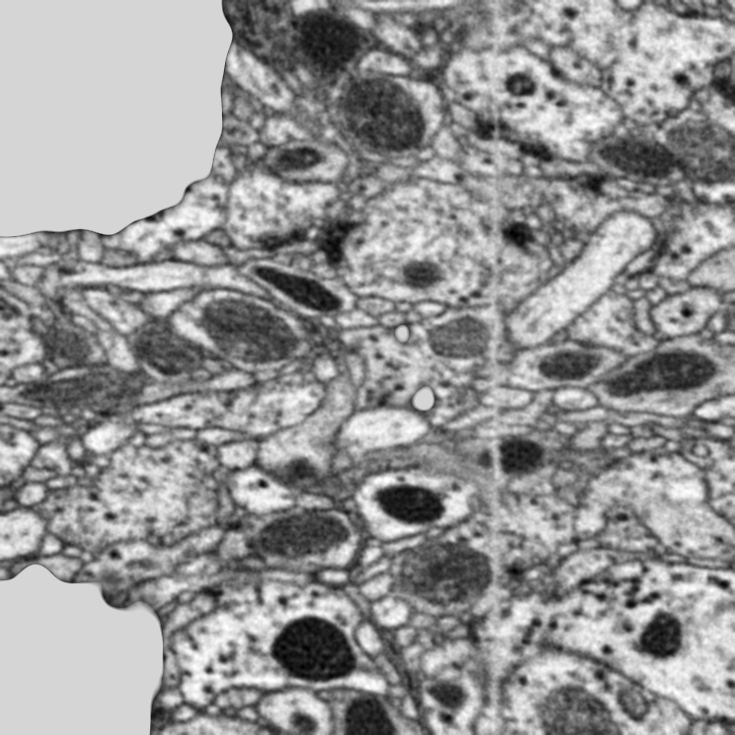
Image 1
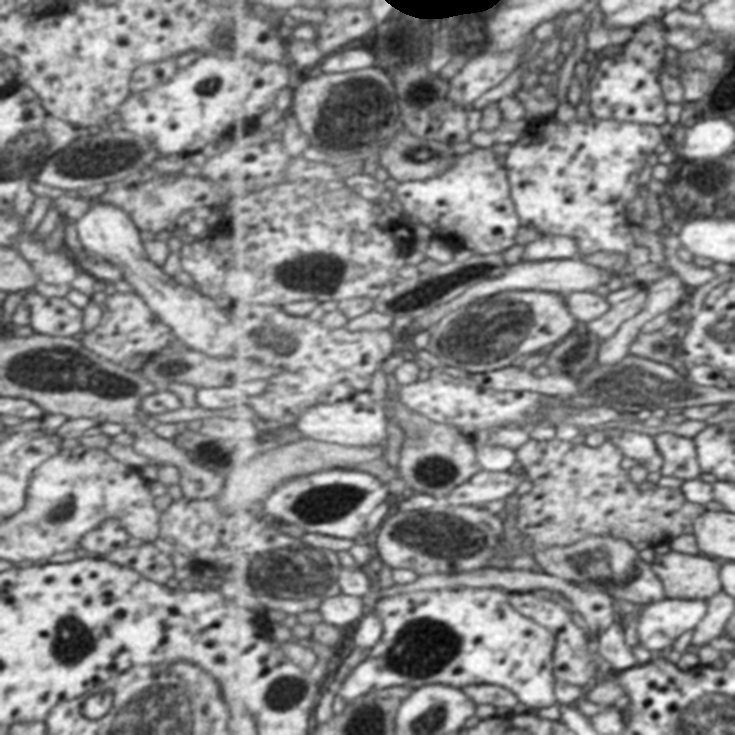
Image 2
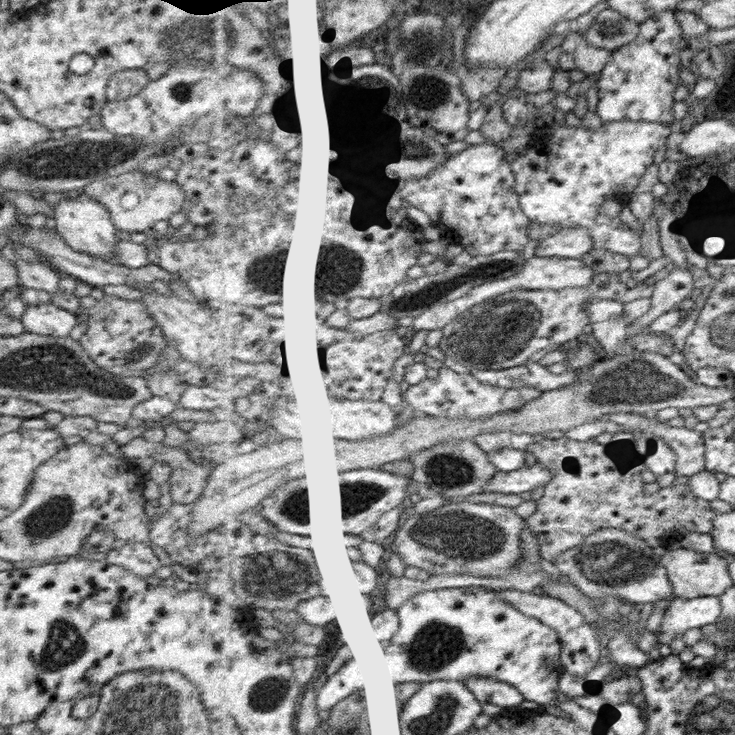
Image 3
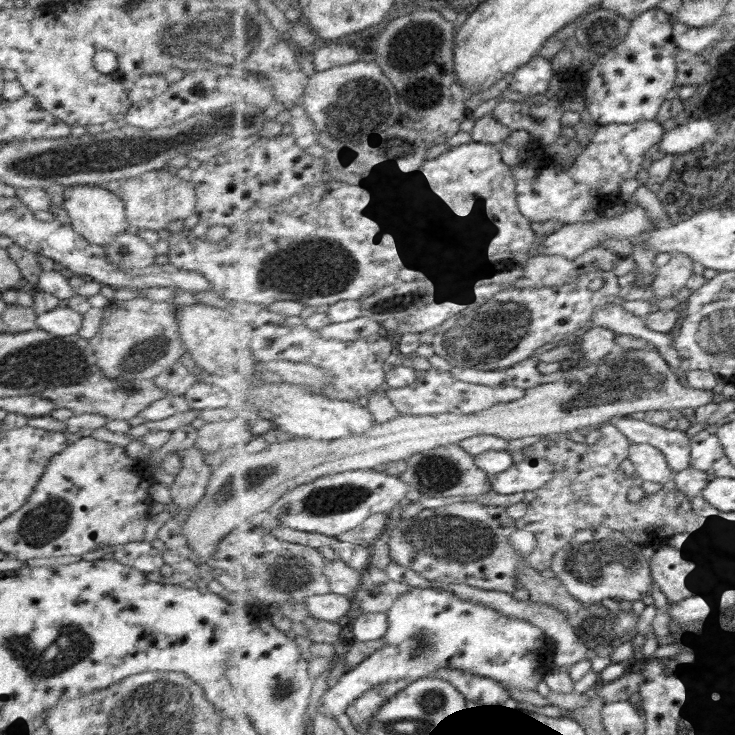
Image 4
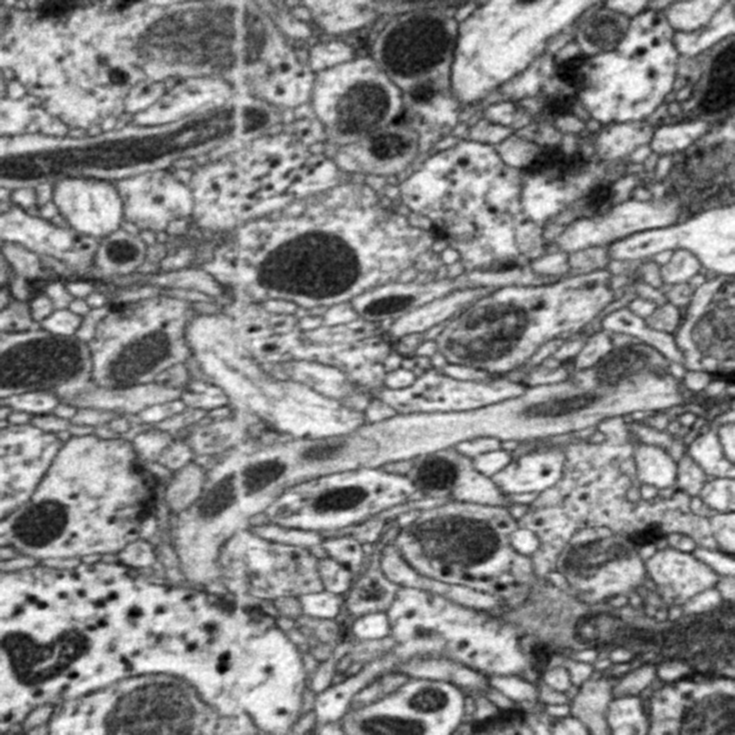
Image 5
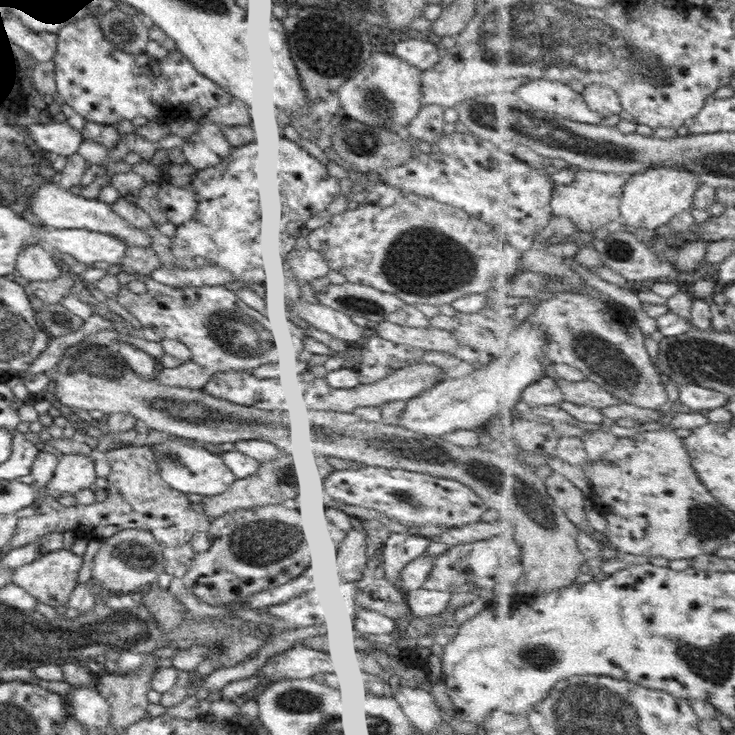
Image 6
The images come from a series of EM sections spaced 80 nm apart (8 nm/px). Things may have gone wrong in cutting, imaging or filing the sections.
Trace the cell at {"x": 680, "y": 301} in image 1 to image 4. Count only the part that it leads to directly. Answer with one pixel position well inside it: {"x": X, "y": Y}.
{"x": 59, "y": 321}

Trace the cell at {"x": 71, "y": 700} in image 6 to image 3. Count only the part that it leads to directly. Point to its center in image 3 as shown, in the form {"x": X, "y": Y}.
{"x": 626, "y": 720}

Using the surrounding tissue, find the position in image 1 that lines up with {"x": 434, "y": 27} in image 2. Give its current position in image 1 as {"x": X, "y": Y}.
{"x": 300, "y": 27}

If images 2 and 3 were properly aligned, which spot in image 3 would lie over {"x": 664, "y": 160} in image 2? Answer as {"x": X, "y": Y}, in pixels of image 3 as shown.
{"x": 672, "y": 159}

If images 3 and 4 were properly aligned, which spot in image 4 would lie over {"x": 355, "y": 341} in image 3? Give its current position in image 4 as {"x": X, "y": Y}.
{"x": 342, "y": 342}

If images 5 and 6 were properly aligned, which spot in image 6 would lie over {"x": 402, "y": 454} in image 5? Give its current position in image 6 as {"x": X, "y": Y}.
{"x": 342, "y": 453}

